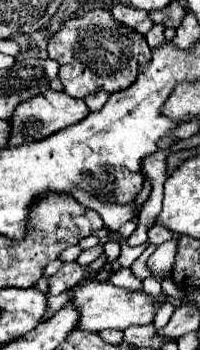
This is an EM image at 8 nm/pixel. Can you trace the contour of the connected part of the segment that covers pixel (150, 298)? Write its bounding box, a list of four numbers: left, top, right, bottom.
[71,281,165,331]

